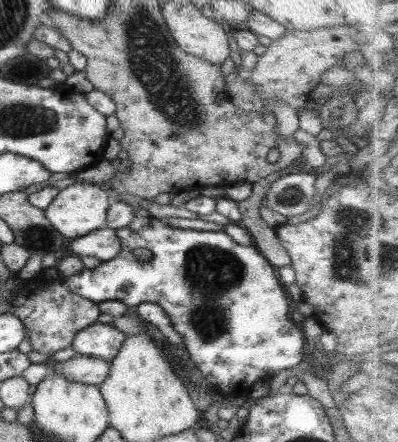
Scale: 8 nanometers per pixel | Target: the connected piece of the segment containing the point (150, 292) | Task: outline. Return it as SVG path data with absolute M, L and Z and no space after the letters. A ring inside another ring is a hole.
M152 216L135 218L133 223L128 227L116 230L116 234L118 238L123 241L122 252L120 252L118 256L112 258L112 260L101 261L101 263L93 269L84 268L82 271L74 274L74 276L63 279L63 282L66 282L66 288L68 288L70 292L74 292L76 296L82 296L82 298L86 298L86 300L90 300L96 304L98 304L98 302L106 302L107 300L119 300L128 307L137 307L143 302L152 302L162 307L172 322L175 332L182 337L184 346L190 354L191 360L196 363L196 368L203 373L209 385L216 388L218 394L222 395L224 398L248 398L251 388L255 383L258 383L258 381L268 381L278 372L284 369L294 368L294 366L302 363L304 359L304 344L306 344L307 341L301 324L294 322L291 317L294 304L290 300L285 286L280 284L276 268L264 258L264 255L262 255L254 244L251 246L240 245L234 241L226 231L199 231L172 227L166 222ZM139 248L150 249L150 260L138 260L138 258L132 254L134 249Z

